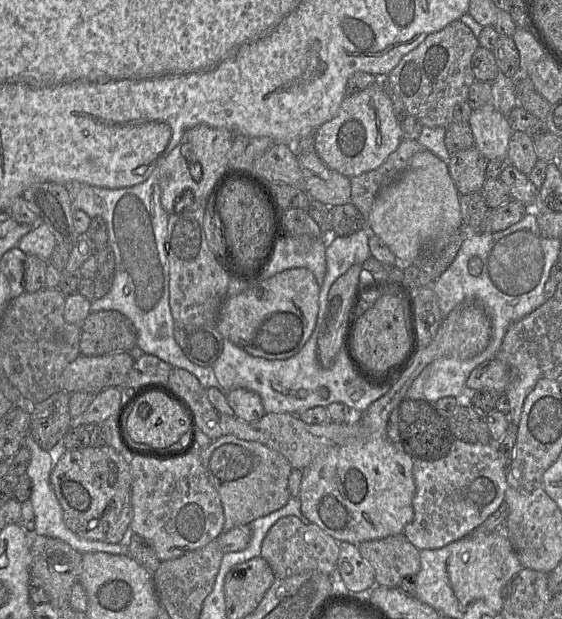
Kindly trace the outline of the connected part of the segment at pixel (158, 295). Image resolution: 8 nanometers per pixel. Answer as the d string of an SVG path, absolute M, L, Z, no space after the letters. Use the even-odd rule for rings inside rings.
M158 168L141 184L125 188L103 188L84 184L69 186L75 210L100 217L107 225L108 244L115 255L115 275L111 289L102 298L91 300L90 311L116 310L127 316L137 331L137 347L172 367L193 374L207 389L215 387L226 391L218 382L212 366L192 363L174 338L176 323L169 304L169 263L165 240L168 214L161 205L161 188Z

